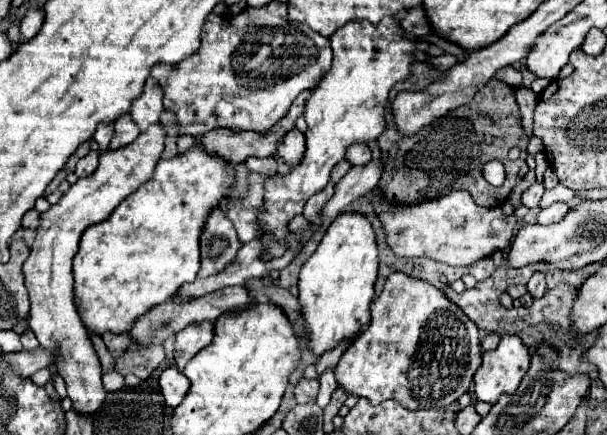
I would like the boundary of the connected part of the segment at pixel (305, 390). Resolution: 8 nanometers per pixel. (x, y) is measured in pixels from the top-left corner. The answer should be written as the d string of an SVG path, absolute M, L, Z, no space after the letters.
M301 378L301 380L297 382L295 390L293 390L293 396L295 396L295 400L297 400L299 404L303 404L303 402L311 402L311 400L315 400L317 392L319 392L319 382L317 382L317 380Z

